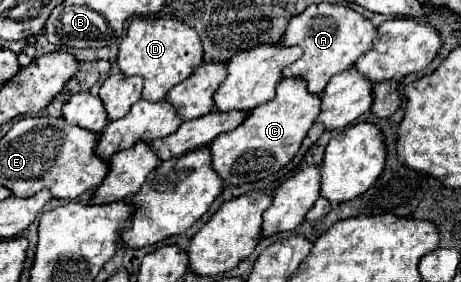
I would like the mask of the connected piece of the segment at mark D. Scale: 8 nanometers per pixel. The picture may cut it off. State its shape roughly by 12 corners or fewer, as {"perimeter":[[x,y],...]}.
{"perimeter":[[136,17],[118,49],[142,99],[162,101],[202,63],[178,19]]}

